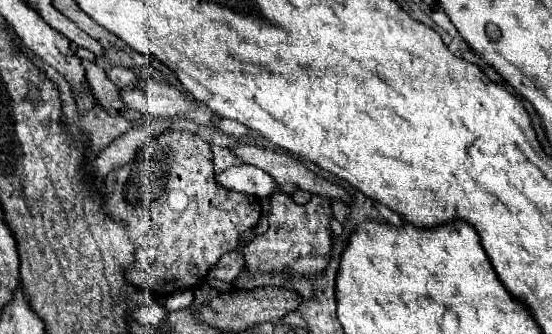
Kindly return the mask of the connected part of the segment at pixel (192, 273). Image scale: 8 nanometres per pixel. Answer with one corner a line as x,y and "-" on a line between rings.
186,131
162,133
162,137
156,137
142,149
136,161
110,173
106,181
108,183
102,189
104,213
134,233
136,265
130,267
130,271
134,271
134,281
140,287
150,287
160,295
168,295
174,289
192,289
198,285
206,277
208,269
216,265
214,261
234,251
242,233
250,231
262,215
262,207
256,197
226,189
216,183
212,173
210,145
198,135

